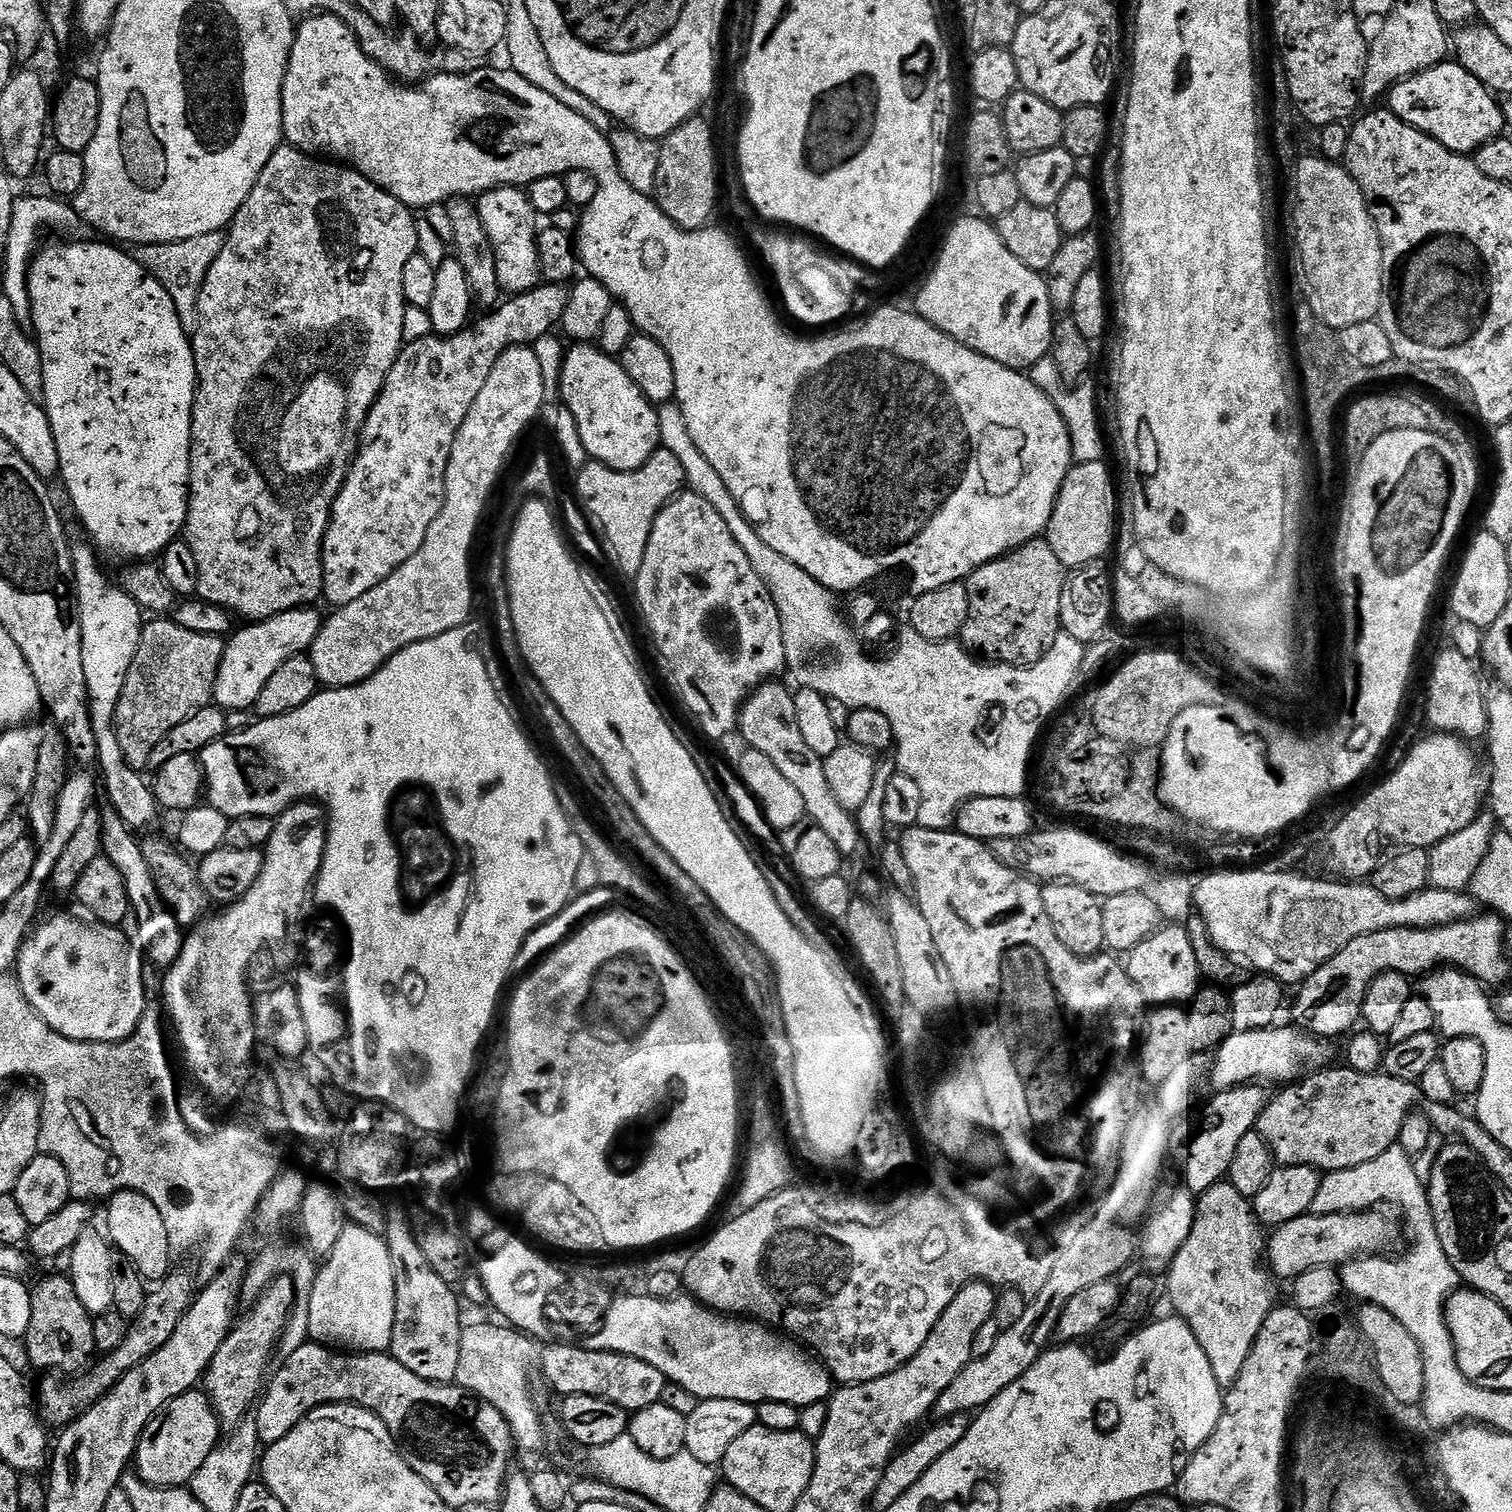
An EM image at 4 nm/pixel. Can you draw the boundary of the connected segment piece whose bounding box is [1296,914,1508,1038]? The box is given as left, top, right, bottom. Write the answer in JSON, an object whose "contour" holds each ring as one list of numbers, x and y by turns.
{"contour":[[1473,914,1468,917,1467,920,1459,920,1453,924,1439,924,1436,928,1398,928,1398,929,1386,929,1378,930,1377,933,1363,934,1362,937,1354,938,1349,945,1342,947,1342,950,1338,951,1338,954,1334,954,1328,962,1326,962,1316,973,1313,974,1308,980,1305,980,1299,985,1298,991,1300,993,1296,996,1296,1016,1305,1024,1307,1031,1316,1038,1328,1038,1324,1036,1340,1036,1343,1032,1351,1033,1353,1029,1361,1023,1362,1013,1364,1010,1364,999,1366,994,1370,990,1370,986,1375,982,1383,972,1401,972,1404,976,1409,978,1424,978,1431,973,1436,972,1439,969,1459,969,1466,975,1470,975,1473,979,1480,982,1484,986,1489,984,1504,984,1508,980,1508,960,1504,957,1504,926,1505,921,1501,919,1499,915,1487,914,1488,916,1480,916,1481,914]]}

